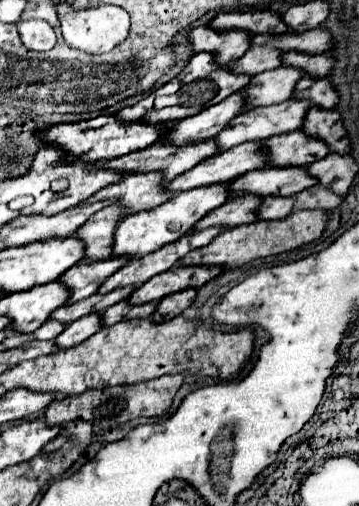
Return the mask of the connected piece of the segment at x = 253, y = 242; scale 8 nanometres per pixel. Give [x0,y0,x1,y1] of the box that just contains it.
[177,209,329,267]

